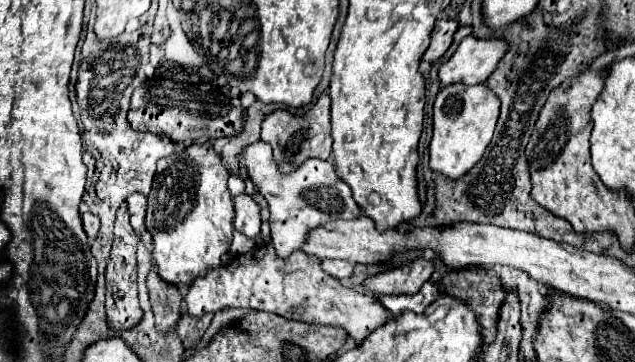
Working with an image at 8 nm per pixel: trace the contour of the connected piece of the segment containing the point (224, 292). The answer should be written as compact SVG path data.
M271 245L267 249L253 249L251 253L239 255L229 265L199 277L197 283L189 287L185 303L187 313L193 317L217 313L227 307L251 307L305 323L343 327L357 343L363 343L377 327L391 319L389 311L377 299L353 287L345 287L339 279L327 275L317 257L305 255L305 251L295 251L287 259L281 259Z

